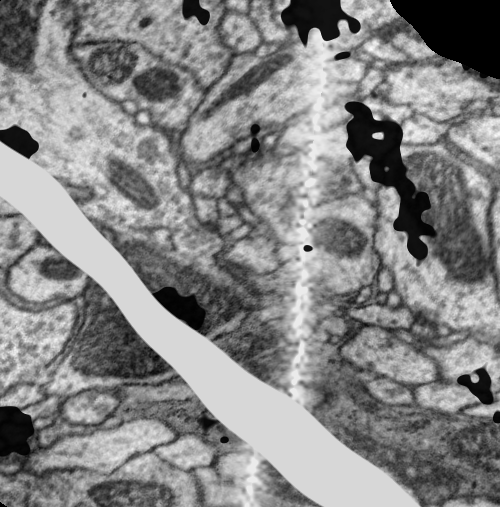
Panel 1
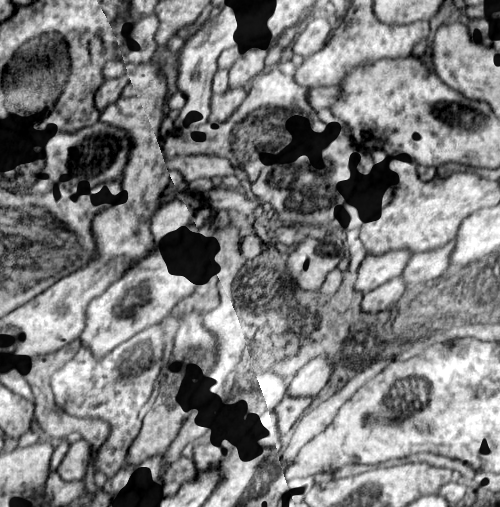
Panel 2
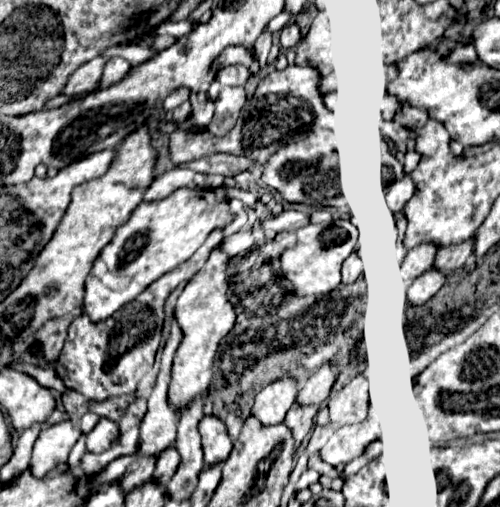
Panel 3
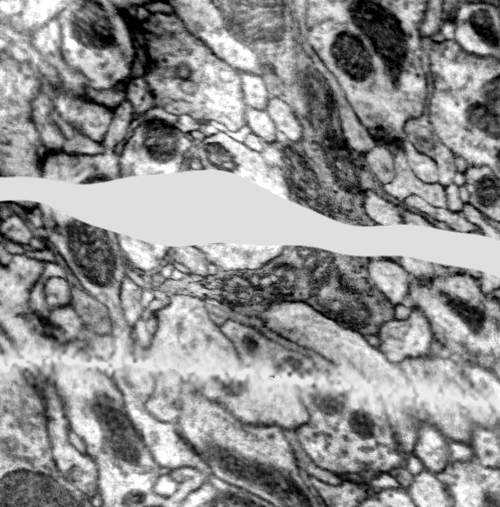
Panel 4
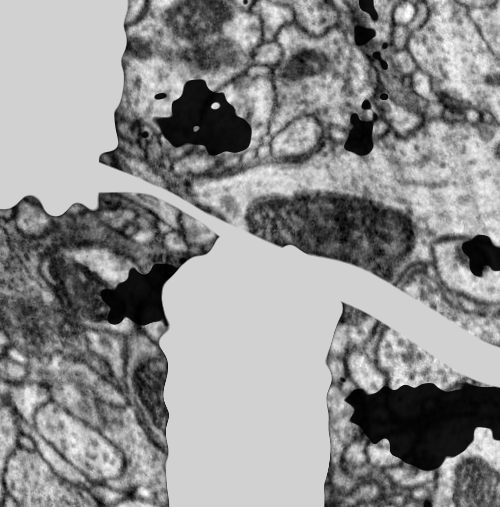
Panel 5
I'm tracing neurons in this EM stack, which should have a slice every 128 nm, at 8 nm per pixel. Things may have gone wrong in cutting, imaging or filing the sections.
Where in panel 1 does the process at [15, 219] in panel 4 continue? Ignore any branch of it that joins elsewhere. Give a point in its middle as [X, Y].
[421, 129]

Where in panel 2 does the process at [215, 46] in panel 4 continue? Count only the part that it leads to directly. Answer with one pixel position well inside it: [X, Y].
[480, 234]

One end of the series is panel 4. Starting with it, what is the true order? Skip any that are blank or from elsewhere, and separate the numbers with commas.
4, 3, 2, 1, 5

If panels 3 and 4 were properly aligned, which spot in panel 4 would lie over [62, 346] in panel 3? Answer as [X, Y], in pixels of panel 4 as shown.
[339, 476]

